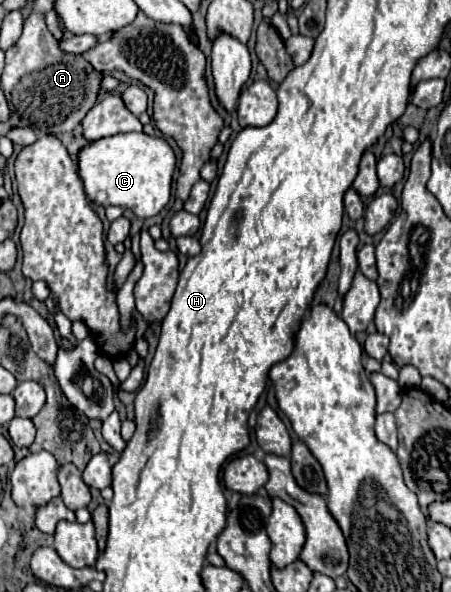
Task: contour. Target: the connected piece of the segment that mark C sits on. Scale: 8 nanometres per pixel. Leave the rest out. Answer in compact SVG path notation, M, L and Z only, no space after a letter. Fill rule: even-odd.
M119 133L89 141L79 151L79 177L85 195L95 205L117 205L131 209L137 217L157 215L171 197L171 179L175 171L175 155L165 139L145 133Z

